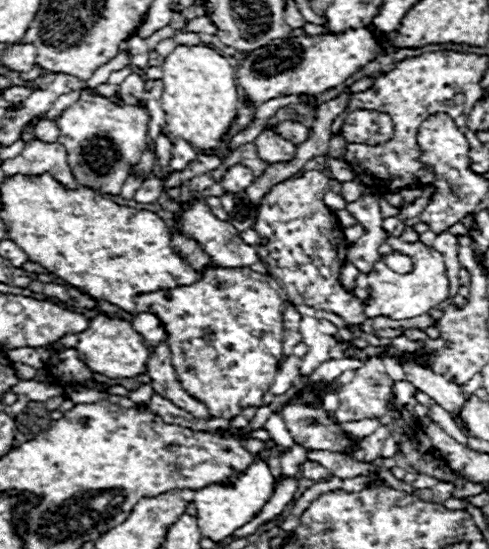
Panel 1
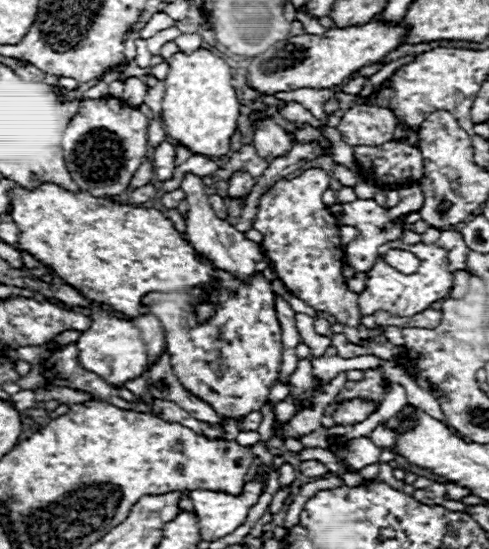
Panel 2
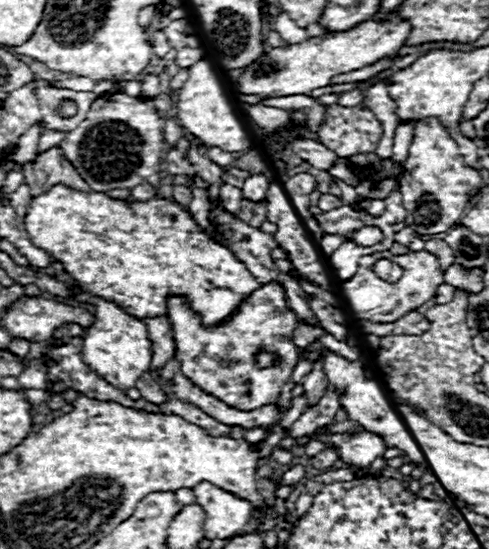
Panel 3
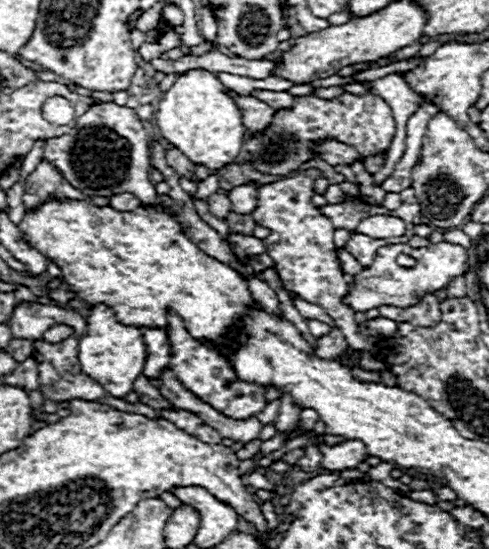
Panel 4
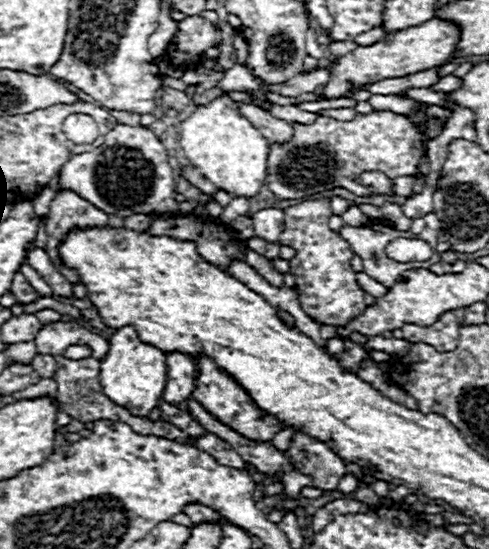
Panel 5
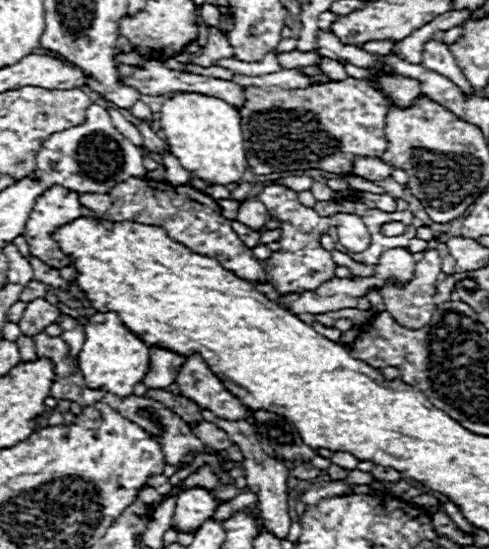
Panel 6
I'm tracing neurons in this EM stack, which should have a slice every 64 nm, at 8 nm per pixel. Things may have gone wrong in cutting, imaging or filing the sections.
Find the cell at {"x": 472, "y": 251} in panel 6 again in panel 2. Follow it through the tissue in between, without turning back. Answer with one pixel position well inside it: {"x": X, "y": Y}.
{"x": 387, "y": 290}

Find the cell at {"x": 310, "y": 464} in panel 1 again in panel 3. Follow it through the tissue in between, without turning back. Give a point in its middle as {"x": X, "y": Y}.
{"x": 326, "y": 459}

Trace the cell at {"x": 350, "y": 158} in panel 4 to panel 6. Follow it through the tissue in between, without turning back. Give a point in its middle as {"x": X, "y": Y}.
{"x": 371, "y": 168}

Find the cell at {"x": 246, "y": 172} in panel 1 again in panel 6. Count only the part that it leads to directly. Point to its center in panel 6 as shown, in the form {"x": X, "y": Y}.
{"x": 252, "y": 214}

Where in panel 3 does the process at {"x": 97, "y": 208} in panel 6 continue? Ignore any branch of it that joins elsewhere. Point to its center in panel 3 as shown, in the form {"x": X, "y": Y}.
{"x": 144, "y": 192}

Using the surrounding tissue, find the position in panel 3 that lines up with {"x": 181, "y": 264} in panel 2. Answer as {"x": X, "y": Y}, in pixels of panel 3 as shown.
{"x": 192, "y": 258}

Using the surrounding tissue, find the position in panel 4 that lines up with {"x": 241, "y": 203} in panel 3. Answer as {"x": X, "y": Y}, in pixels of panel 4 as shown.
{"x": 229, "y": 210}

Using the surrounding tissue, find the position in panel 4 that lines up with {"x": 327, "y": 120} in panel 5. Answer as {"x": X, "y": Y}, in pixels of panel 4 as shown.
{"x": 302, "y": 97}

